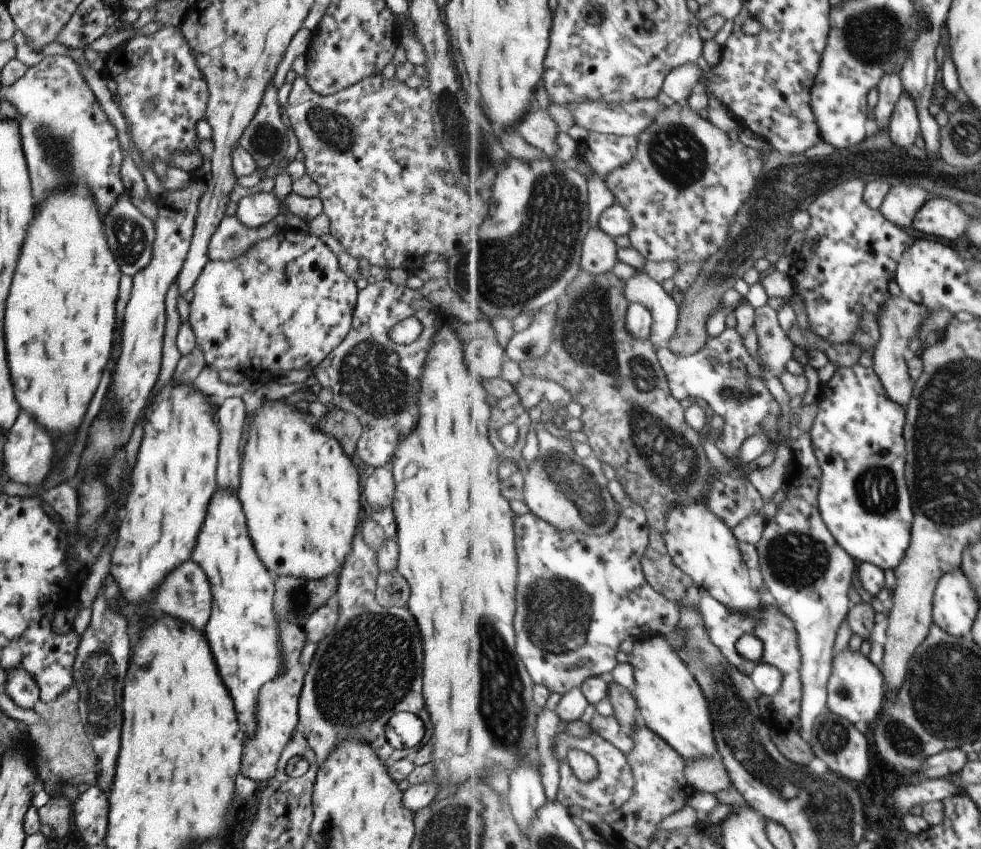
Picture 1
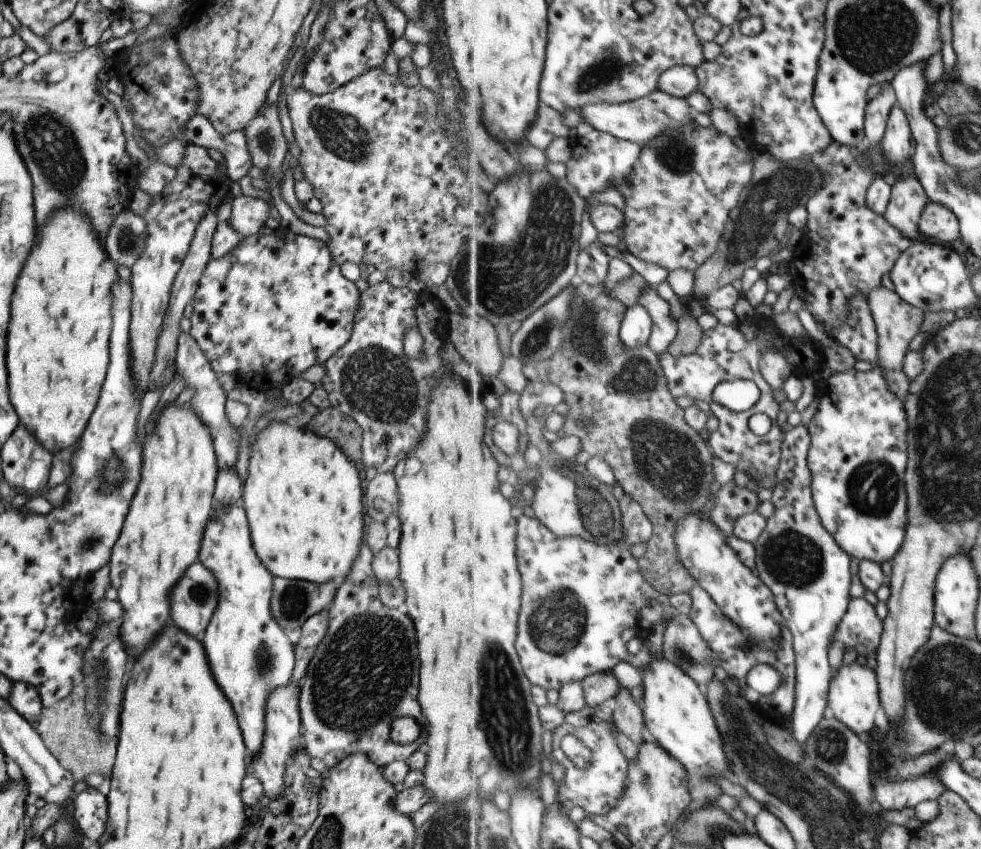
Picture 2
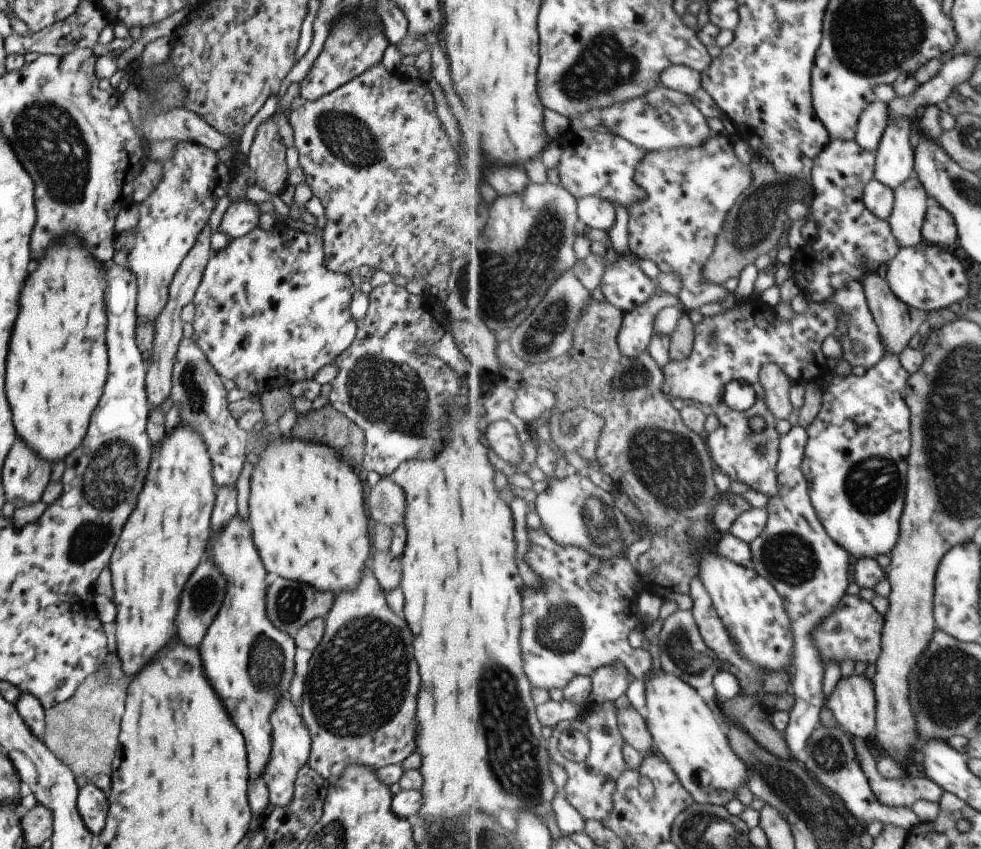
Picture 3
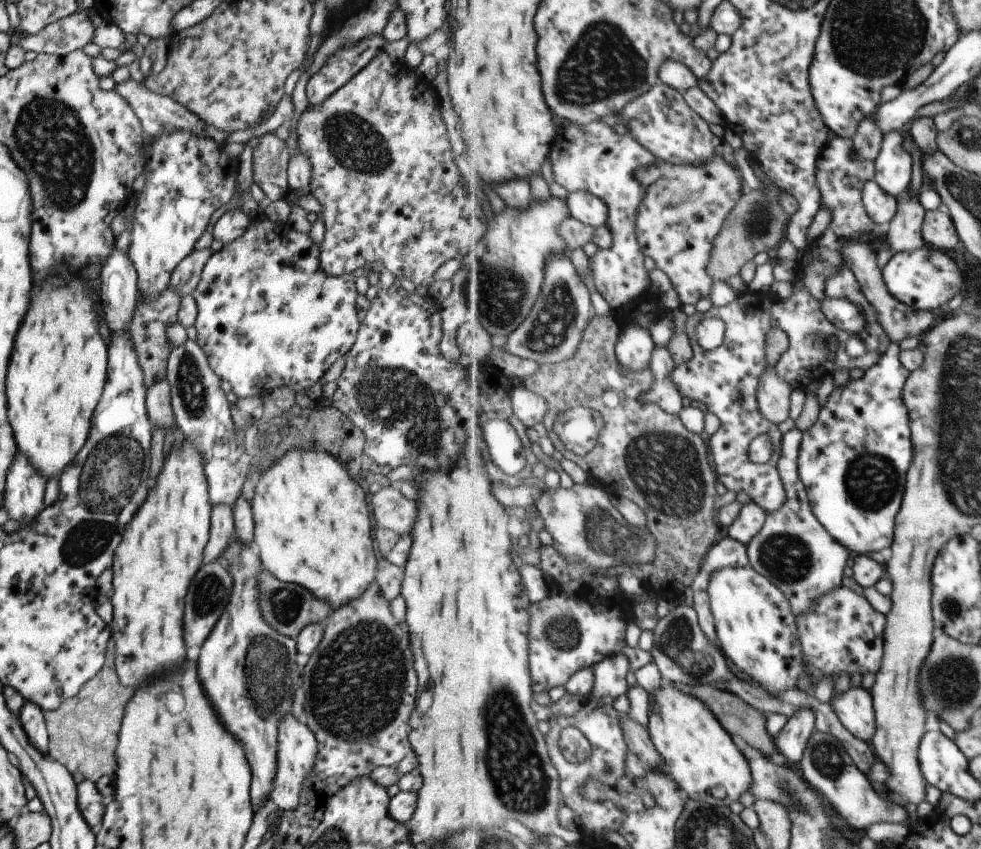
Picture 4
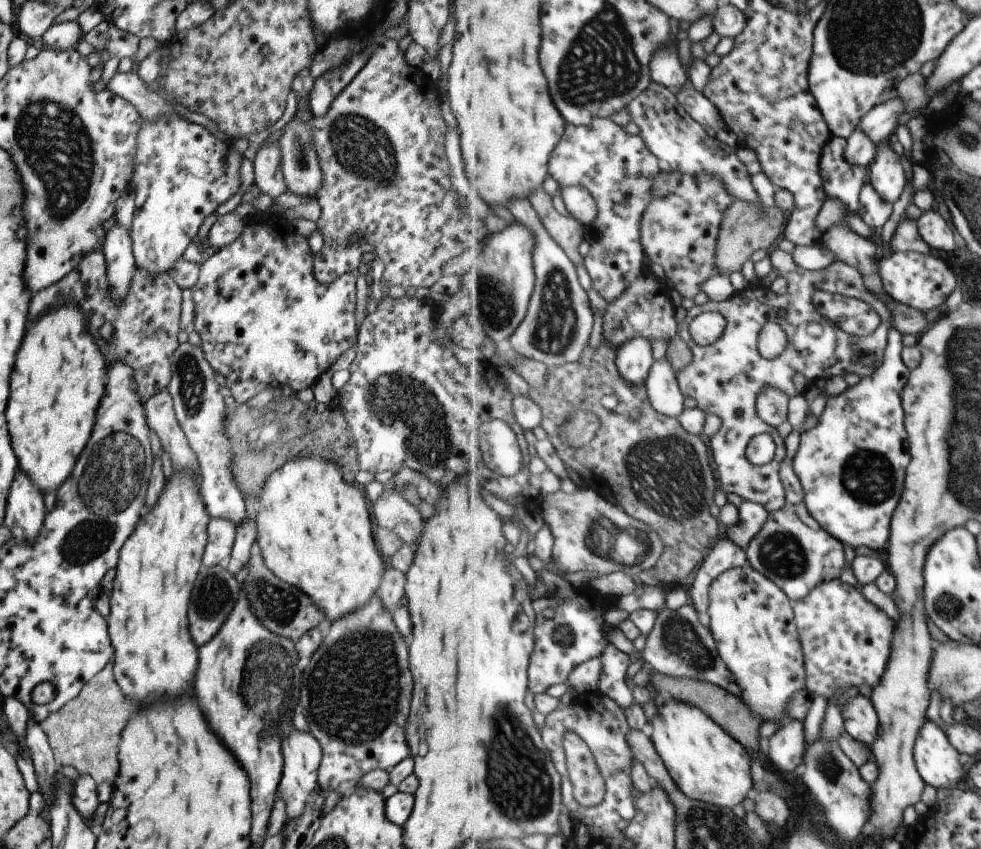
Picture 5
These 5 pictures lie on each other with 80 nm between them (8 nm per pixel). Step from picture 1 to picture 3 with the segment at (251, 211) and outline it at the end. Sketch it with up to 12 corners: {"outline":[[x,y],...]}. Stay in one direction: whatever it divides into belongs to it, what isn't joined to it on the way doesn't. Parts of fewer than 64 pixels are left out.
{"outline":[[247,199],[230,202],[219,232],[227,241],[260,226],[259,209]]}

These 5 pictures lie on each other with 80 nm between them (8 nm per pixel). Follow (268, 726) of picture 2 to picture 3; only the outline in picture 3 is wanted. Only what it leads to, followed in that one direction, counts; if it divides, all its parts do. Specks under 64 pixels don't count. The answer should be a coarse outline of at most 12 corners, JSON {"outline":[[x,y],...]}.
{"outline":[[289,696],[268,721],[270,753],[260,777],[270,806],[292,799],[310,738]]}

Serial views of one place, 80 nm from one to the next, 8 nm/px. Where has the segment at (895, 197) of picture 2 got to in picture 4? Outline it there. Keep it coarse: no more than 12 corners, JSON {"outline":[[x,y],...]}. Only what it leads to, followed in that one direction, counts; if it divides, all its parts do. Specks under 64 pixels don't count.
{"outline":[[905,189],[886,230],[894,252],[927,245],[922,224],[928,210],[919,193]]}

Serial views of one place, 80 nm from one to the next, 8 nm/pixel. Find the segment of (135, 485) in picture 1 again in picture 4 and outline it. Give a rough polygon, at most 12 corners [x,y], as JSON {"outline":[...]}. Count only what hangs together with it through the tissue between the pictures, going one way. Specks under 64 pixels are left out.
{"outline":[[182,436],[112,558],[114,669],[139,686],[185,658],[202,564],[204,462]]}

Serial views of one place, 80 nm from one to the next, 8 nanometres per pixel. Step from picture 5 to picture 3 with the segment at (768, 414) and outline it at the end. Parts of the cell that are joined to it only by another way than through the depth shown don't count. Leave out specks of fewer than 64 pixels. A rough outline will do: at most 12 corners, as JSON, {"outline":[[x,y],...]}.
{"outline":[[775,362],[760,372],[778,419],[793,414],[792,380]]}

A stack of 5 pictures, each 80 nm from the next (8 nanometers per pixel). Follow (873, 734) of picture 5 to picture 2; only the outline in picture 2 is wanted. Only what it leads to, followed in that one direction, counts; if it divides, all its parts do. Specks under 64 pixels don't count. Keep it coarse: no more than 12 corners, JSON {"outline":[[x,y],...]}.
{"outline":[[845,663],[828,707],[866,737],[881,710],[876,669]]}

